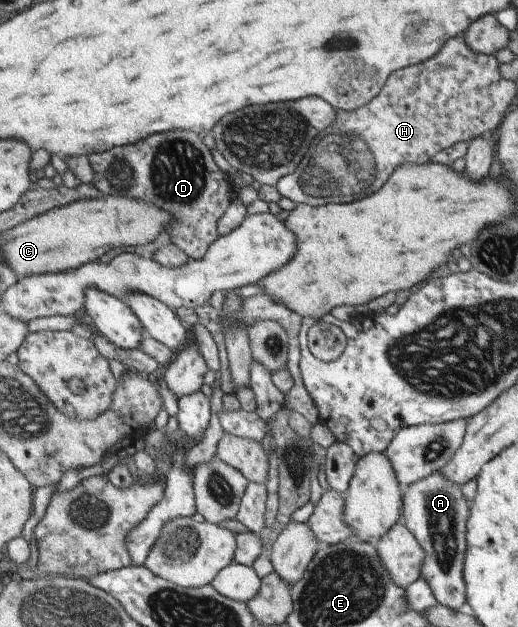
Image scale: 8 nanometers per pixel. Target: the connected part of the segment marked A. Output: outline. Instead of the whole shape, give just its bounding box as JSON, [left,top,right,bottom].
[402,471,471,611]

